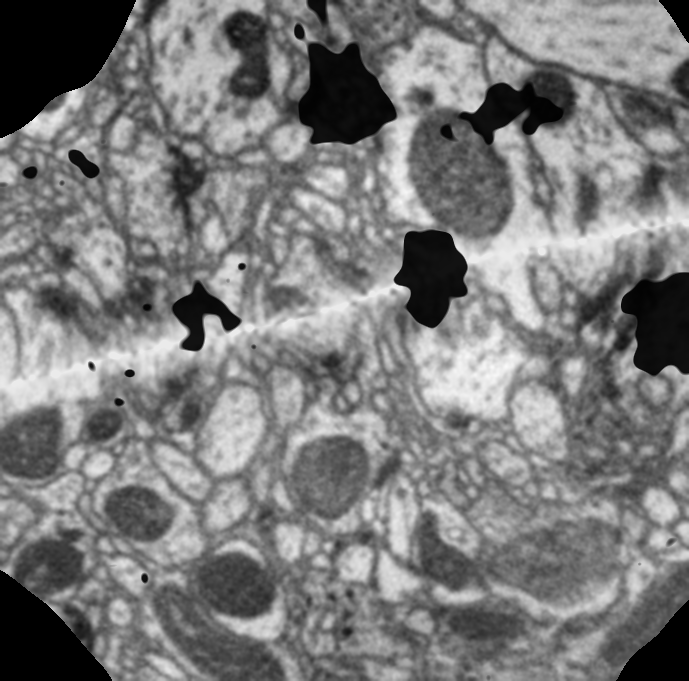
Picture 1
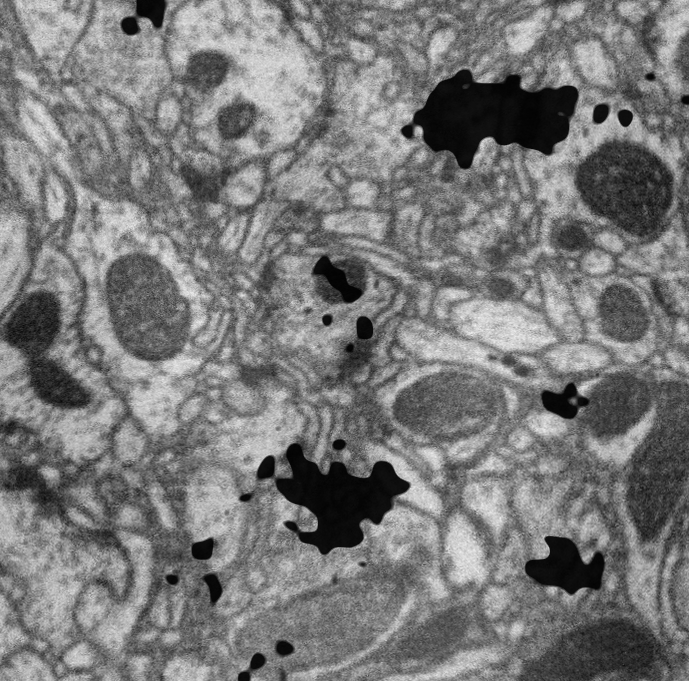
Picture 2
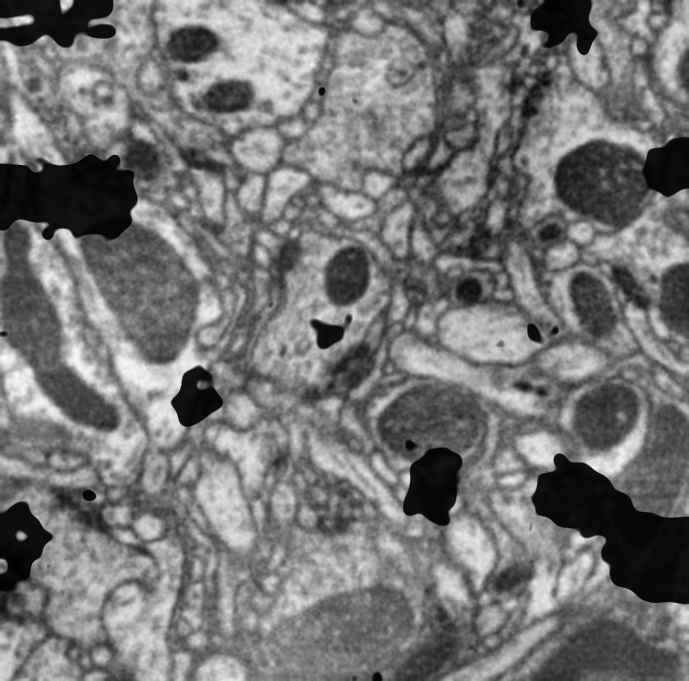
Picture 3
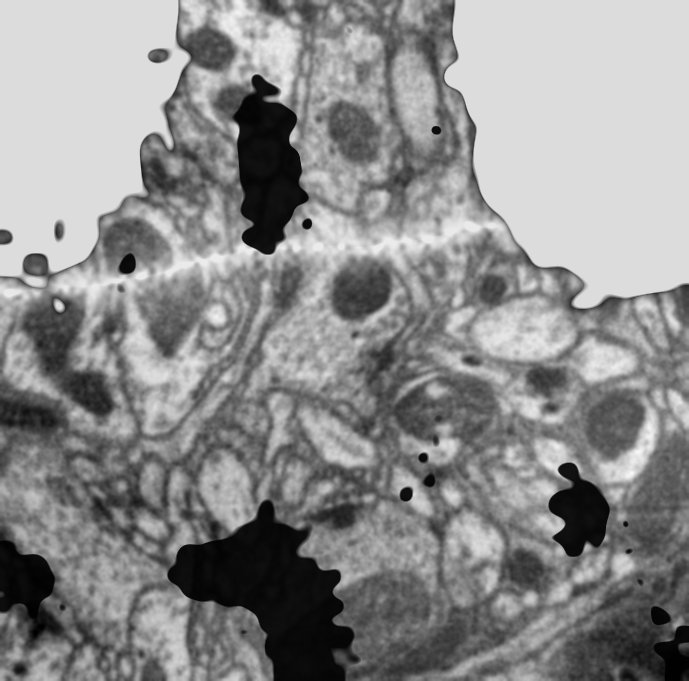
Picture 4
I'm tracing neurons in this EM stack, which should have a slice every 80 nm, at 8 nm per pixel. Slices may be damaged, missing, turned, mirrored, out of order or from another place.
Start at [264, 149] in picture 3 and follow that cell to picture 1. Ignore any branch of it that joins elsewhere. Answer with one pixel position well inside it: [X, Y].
[289, 143]

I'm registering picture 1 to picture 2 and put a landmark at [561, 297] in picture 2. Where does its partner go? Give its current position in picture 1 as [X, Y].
[161, 457]

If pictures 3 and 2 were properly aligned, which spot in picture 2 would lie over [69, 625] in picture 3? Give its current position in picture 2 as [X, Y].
[39, 628]

